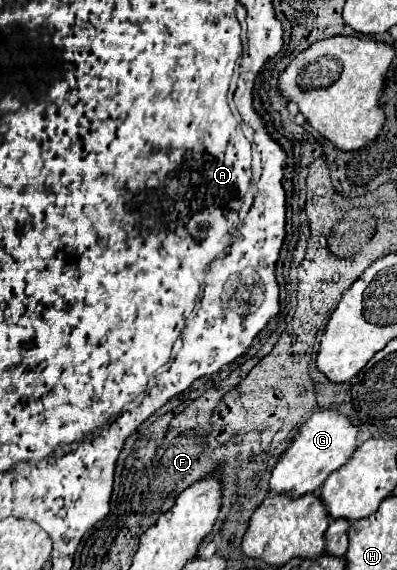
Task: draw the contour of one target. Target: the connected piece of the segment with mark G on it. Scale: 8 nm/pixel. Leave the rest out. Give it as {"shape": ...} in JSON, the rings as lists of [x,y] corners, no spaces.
{"shape":[[[336,409],[316,411],[304,425],[300,425],[296,437],[292,439],[292,445],[280,455],[270,477],[270,491],[300,497],[320,489],[326,477],[332,471],[340,469],[354,455],[358,429],[360,427],[354,425],[348,415]]]}

